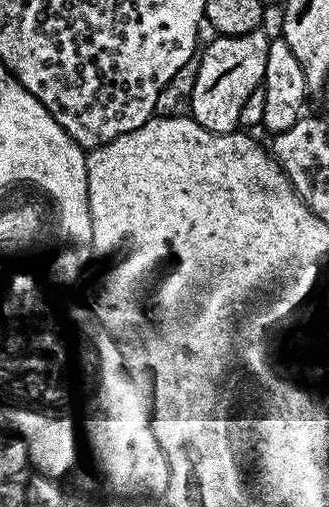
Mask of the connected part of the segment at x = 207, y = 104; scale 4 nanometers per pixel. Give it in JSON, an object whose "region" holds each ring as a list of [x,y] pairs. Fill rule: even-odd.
{"region":[[[259,29],[243,35],[218,35],[207,45],[203,55],[201,52],[196,73],[196,89],[192,89],[190,115],[200,125],[204,125],[204,129],[223,135],[239,126],[240,109],[244,109],[244,101],[248,101],[248,97],[252,97],[252,93],[259,90],[262,85],[264,65],[268,61],[268,45],[270,44],[270,39],[264,32],[265,30]]]}

